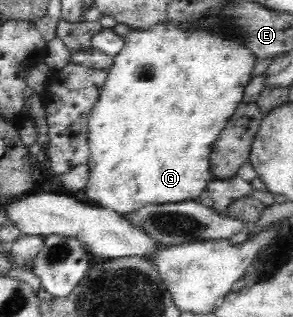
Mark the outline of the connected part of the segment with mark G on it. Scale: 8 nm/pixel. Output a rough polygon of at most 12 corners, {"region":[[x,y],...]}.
{"region":[[130,31],[88,114],[86,198],[198,199],[251,82],[238,40]]}

